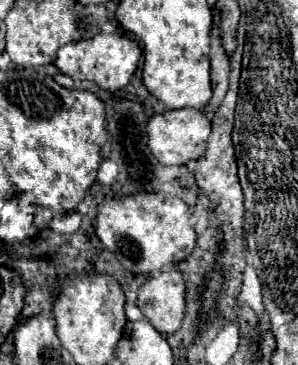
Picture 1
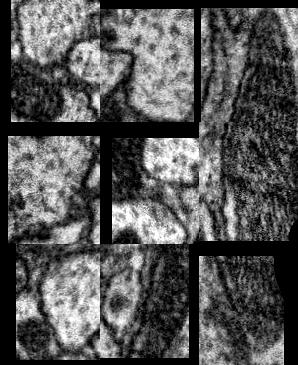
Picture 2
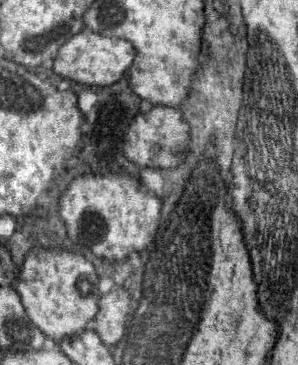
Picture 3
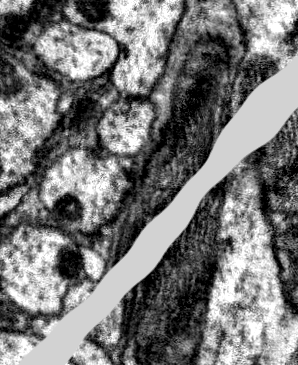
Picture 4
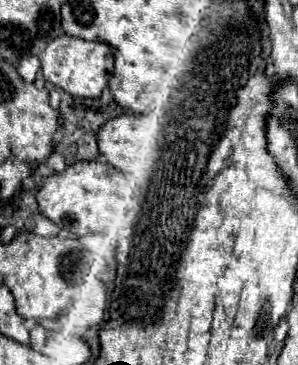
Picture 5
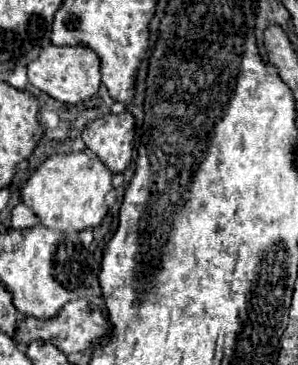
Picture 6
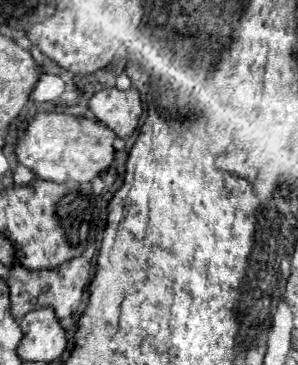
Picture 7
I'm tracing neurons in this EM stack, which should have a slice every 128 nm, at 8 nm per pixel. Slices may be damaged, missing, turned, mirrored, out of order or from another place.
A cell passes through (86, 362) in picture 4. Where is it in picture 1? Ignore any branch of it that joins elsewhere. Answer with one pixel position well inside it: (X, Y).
(145, 353)

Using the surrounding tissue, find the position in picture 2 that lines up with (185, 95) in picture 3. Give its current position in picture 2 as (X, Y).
(174, 108)

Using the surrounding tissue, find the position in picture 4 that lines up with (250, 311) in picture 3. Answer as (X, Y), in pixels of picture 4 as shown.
(266, 324)

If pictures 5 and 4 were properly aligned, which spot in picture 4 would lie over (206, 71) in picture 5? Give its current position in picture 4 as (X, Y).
(185, 62)

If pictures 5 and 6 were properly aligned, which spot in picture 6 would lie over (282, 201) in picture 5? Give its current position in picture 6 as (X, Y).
(280, 217)

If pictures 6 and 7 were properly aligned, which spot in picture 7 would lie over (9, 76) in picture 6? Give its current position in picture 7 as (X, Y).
(23, 39)

